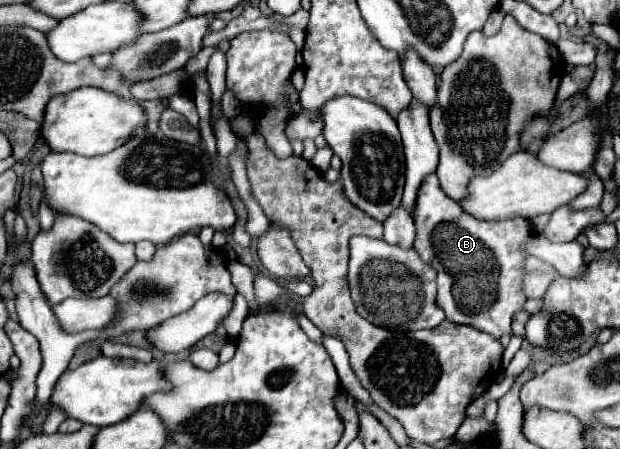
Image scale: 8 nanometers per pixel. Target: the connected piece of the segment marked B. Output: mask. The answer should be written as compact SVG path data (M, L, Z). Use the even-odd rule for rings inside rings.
M428 174L428 178L422 180L412 216L416 226L414 250L440 274L436 278L438 306L444 310L446 318L454 324L474 326L494 338L510 334L512 314L520 312L526 302L520 290L526 256L518 246L534 234L530 226L526 226L528 220L476 220L462 212L458 202L442 194L436 174Z

